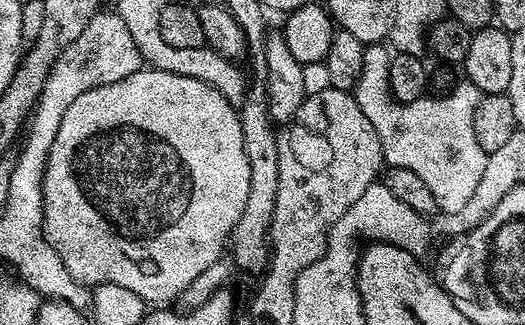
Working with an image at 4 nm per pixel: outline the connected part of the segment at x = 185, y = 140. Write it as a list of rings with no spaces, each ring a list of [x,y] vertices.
[[[148,66],[141,71],[130,74],[130,78],[122,78],[122,82],[110,82],[106,86],[94,86],[94,90],[86,90],[86,94],[74,98],[74,102],[67,108],[66,114],[62,114],[62,126],[58,126],[58,134],[54,134],[54,146],[50,146],[48,161],[44,167],[44,236],[50,242],[50,246],[54,246],[54,250],[58,250],[58,258],[62,258],[62,262],[66,262],[66,270],[70,270],[70,274],[78,283],[85,286],[98,284],[126,286],[126,290],[134,290],[134,294],[141,296],[149,305],[164,306],[175,301],[180,292],[186,290],[186,286],[190,286],[190,282],[194,282],[194,278],[198,278],[198,274],[202,274],[202,270],[206,270],[206,266],[212,265],[215,260],[219,260],[221,256],[225,255],[226,245],[229,243],[234,226],[238,222],[238,218],[242,218],[242,206],[246,206],[246,194],[250,194],[250,162],[246,162],[239,111],[233,108],[213,85],[199,81],[198,78],[166,73]]]

